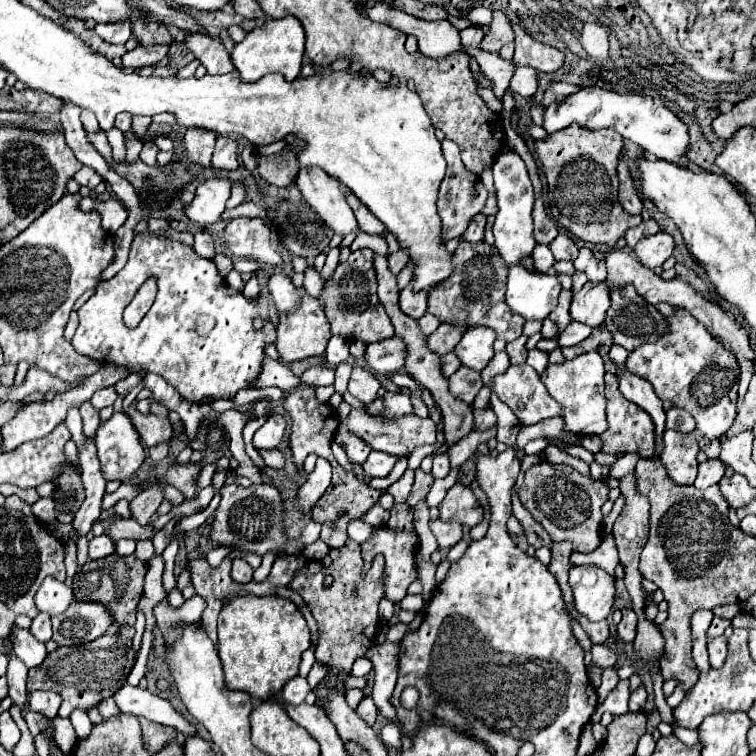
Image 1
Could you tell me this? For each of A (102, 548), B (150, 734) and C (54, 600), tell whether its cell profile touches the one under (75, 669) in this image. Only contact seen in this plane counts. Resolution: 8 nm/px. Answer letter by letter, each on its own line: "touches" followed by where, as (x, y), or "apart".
A: apart
B: apart
C: apart

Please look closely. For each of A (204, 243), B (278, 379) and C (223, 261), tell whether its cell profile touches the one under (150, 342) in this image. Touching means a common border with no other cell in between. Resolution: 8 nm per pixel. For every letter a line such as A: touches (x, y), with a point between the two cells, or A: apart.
A: touches (201, 255)
B: touches (258, 372)
C: touches (218, 270)

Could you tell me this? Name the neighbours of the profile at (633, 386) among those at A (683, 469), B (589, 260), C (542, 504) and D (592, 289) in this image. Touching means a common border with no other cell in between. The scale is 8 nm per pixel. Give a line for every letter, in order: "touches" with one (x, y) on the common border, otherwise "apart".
A: touches (662, 438)
B: apart
C: apart
D: apart

